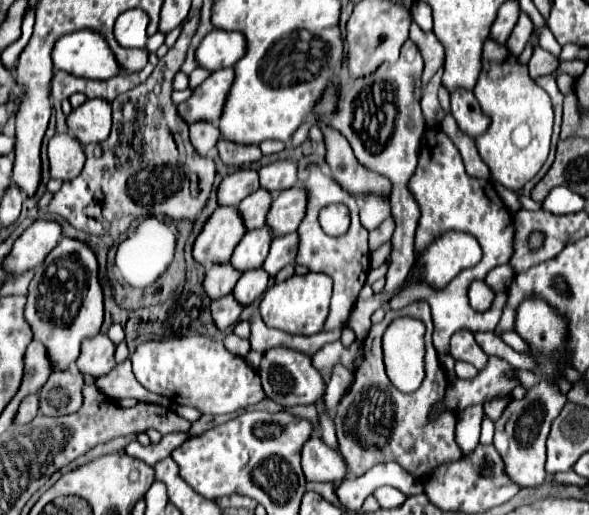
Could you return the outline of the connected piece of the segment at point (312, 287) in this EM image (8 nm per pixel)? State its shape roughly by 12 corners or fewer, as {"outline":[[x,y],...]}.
{"outline":[[293,275],[263,293],[261,317],[291,335],[323,331],[333,281]]}

